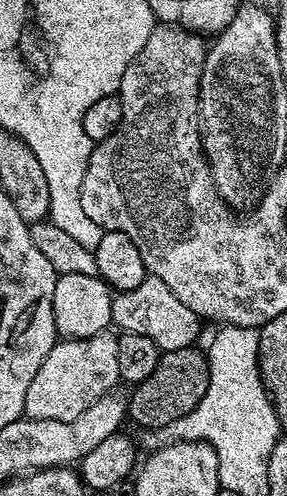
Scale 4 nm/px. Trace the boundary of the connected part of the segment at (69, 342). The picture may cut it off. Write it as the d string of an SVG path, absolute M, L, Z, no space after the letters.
M105 330L94 337L86 337L84 340L61 339L46 354L46 362L38 366L38 374L30 382L26 390L26 406L24 416L30 420L57 420L58 422L70 422L82 414L82 410L90 410L98 398L109 395L112 388L120 380L120 367L118 366L118 339L111 336L111 331Z

